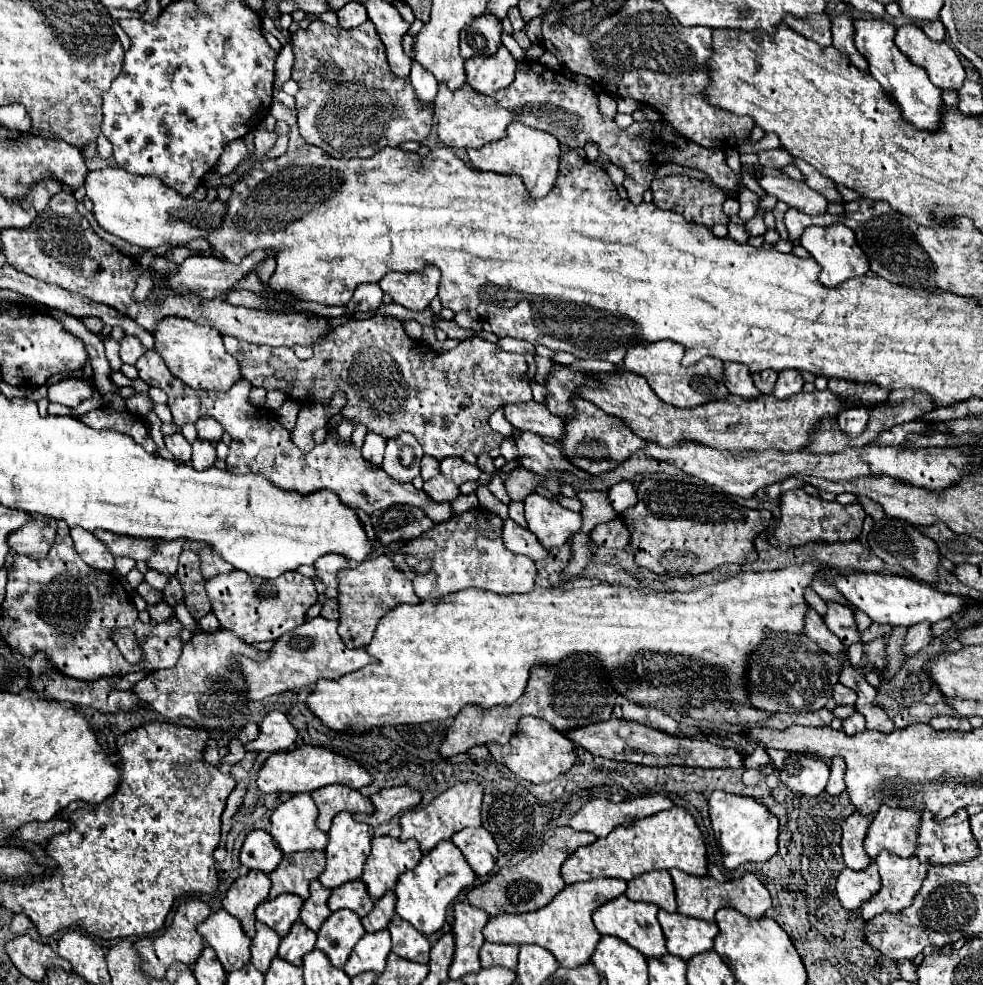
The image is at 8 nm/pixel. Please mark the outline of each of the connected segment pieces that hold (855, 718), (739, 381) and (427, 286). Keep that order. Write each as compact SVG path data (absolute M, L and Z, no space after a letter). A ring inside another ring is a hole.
M853 713L851 717L843 719L843 731L847 735L855 735L855 733L861 733L865 729L865 717L861 713Z
M725 363L723 381L725 381L725 387L729 389L729 393L733 393L733 395L741 395L741 397L757 397L759 395L759 391L753 385L751 371L747 369L747 365Z
M427 267L423 273L387 273L379 281L379 287L395 303L411 311L423 311L437 295L439 279L439 269Z

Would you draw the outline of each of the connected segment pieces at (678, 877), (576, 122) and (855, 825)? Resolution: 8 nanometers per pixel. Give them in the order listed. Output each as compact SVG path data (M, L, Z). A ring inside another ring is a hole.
M671 869L669 875L673 877L673 883L675 883L677 911L685 917L695 917L695 919L703 919L703 921L711 923L711 921L715 921L717 909L731 907L749 919L761 919L765 915L765 911L771 907L769 891L763 887L763 883L753 873L745 873L739 881L727 881L727 883L721 883L721 881L713 879L711 875L707 875L707 877L687 875L679 869Z
M525 59L517 63L515 81L507 89L499 89L499 93L495 95L479 95L467 83L457 91L451 91L445 83L439 85L439 93L435 97L435 115L439 119L437 135L447 147L453 149L483 147L483 143L503 137L509 123L519 121L529 127L553 133L559 139L559 143L569 149L595 143L611 163L619 165L625 171L627 181L623 185L629 193L629 199L633 199L635 203L643 201L645 189L655 179L657 169L665 163L675 163L703 171L717 187L731 191L735 195L739 193L741 175L729 169L723 149L703 149L701 145L695 145L691 141L687 145L687 139L677 135L677 131L667 121L663 121L663 125L671 133L669 141L653 139L653 129L649 121L635 121L631 127L619 129L613 119L601 115L597 105L599 99L591 87L575 83L563 73L551 71L541 63Z
M855 811L843 823L843 839L841 839L843 859L845 859L845 865L855 871L861 871L873 863L873 859L863 849L863 839L867 835L871 821L873 821L873 815L861 815Z

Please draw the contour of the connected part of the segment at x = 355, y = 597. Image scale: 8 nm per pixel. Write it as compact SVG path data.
M389 555L367 559L365 563L349 563L337 573L339 581L339 635L347 647L365 647L379 623L379 619L401 603L417 603L413 583L397 569Z

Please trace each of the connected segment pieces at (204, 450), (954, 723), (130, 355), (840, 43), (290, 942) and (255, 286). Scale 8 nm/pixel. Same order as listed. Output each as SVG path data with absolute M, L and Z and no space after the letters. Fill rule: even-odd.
M199 439L193 443L193 457L191 457L191 465L197 469L197 471L203 471L203 469L209 469L213 463L215 463L217 455L215 455L215 445L211 441L205 441L205 439Z
M933 717L931 719L931 727L935 729L965 729L967 725L963 725L963 719L953 719L953 717ZM937 723L937 725L935 725Z
M123 337L123 341L121 341L121 361L123 363L127 363L127 365L135 365L137 363L137 359L145 353L147 349L141 345L141 341L139 339L135 339L135 337Z
M837 15L831 19L831 33L833 33L833 47L839 49L849 57L849 61L861 69L867 71L867 59L855 49L853 45L853 21L847 15Z
M295 923L289 931L289 935L285 935L281 939L281 945L279 945L279 957L301 967L303 965L303 955L307 955L309 951L315 949L315 941L317 941L317 935L305 927L303 923Z
M255 275L245 277L245 279L239 281L239 285L237 285L237 289L247 289L247 291L253 291L253 293L261 293L263 287L265 287L265 285L263 285Z

